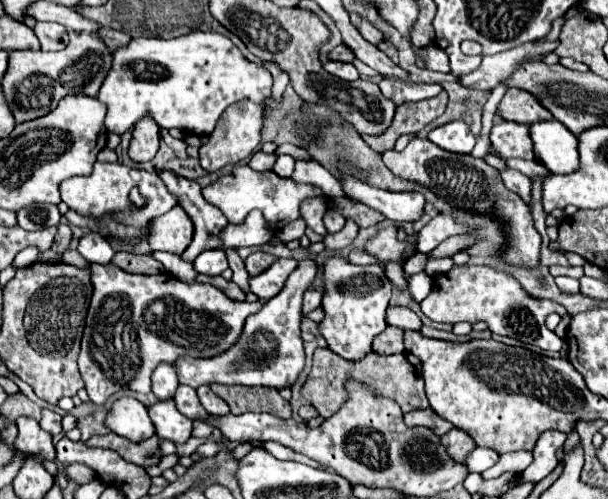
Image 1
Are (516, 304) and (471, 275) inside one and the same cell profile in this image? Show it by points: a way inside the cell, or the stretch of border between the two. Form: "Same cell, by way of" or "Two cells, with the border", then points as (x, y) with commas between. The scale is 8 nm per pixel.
Same cell, by way of (474, 286)

